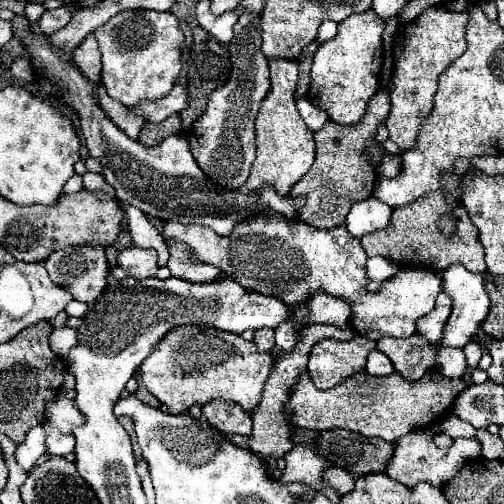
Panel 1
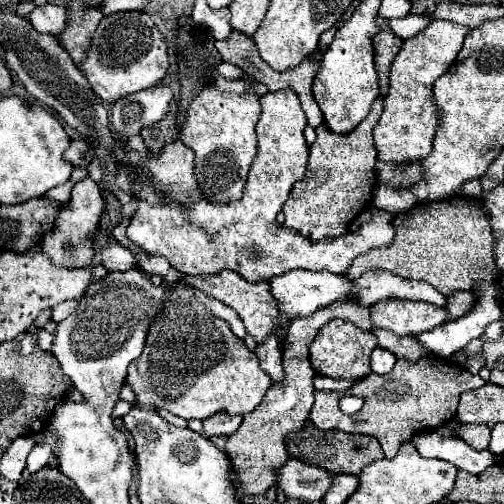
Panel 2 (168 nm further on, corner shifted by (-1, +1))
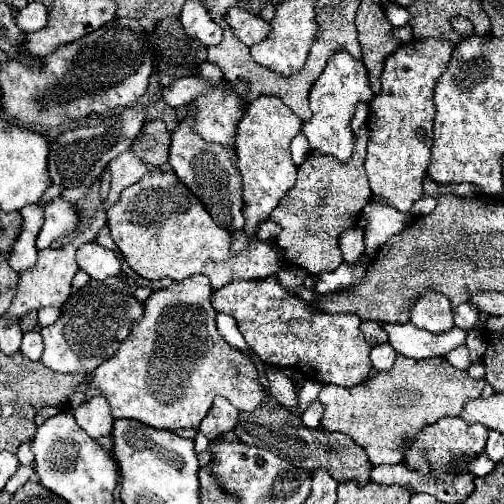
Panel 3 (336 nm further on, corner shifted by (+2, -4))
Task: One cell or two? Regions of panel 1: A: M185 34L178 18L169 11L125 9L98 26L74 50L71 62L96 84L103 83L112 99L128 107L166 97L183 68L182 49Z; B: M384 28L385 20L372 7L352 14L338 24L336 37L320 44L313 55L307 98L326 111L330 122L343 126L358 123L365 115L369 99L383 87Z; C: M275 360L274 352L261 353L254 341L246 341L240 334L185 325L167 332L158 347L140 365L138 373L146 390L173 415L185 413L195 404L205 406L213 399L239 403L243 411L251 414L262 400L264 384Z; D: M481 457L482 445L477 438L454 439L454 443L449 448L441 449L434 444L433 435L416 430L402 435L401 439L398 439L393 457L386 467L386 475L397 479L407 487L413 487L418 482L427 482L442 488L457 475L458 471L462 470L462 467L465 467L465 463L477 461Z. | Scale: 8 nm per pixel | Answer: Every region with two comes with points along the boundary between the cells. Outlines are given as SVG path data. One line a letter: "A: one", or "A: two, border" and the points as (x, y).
A: two, border (93, 33), (100, 53), (101, 81)
B: one
C: one
D: one

